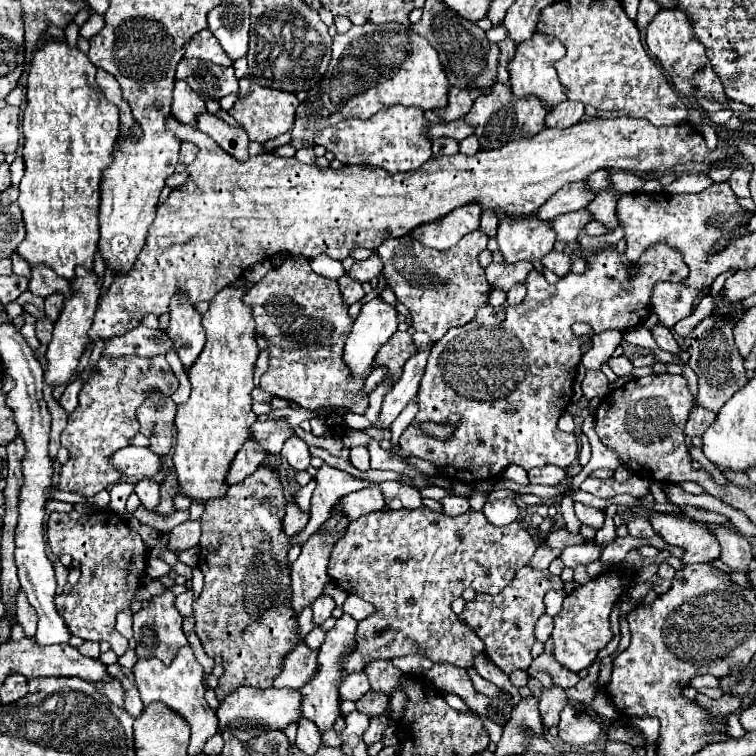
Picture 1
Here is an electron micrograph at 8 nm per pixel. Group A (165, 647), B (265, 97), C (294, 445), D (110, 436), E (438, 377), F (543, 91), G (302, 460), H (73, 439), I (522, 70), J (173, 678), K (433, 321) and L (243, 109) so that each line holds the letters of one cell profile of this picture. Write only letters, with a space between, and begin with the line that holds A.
A
B L
C G
D H
E
F I
J
K

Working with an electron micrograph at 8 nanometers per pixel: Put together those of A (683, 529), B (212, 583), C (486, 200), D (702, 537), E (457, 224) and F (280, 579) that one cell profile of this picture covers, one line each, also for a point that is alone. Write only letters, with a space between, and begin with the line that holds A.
A D
B F
C
E

